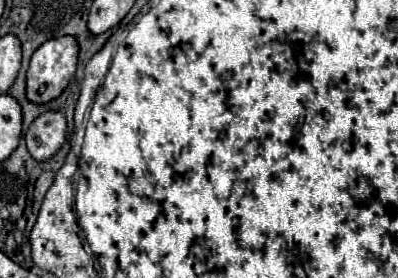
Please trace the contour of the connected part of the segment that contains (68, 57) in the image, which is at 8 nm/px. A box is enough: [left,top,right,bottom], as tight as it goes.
[27,38,77,104]

